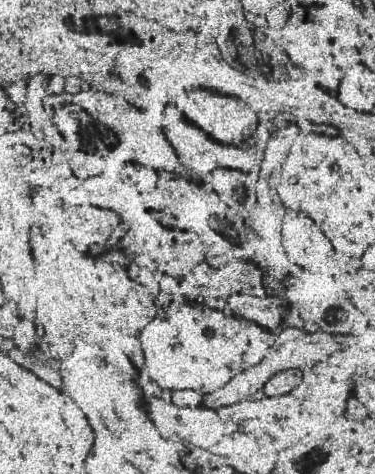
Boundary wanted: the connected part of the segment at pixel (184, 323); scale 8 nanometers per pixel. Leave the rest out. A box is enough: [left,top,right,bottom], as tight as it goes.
[141,305,275,395]

